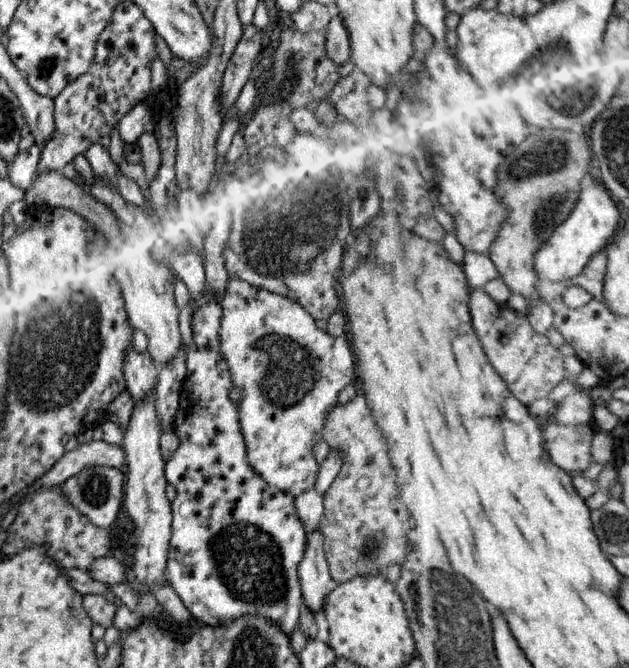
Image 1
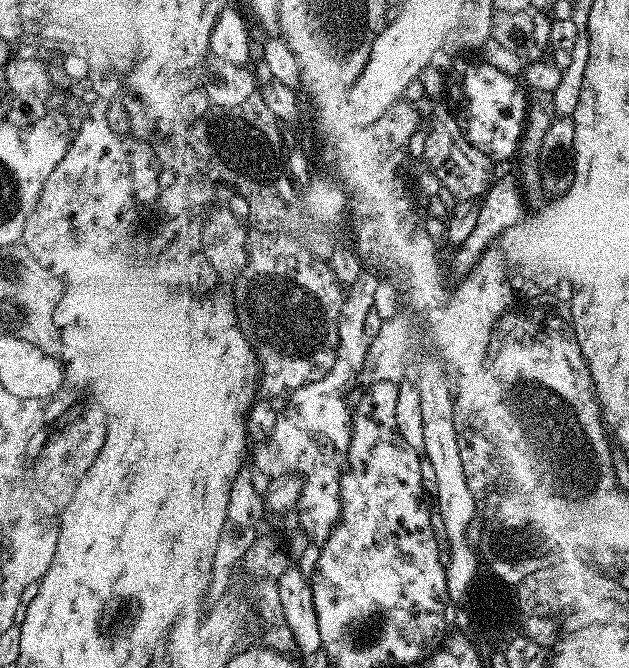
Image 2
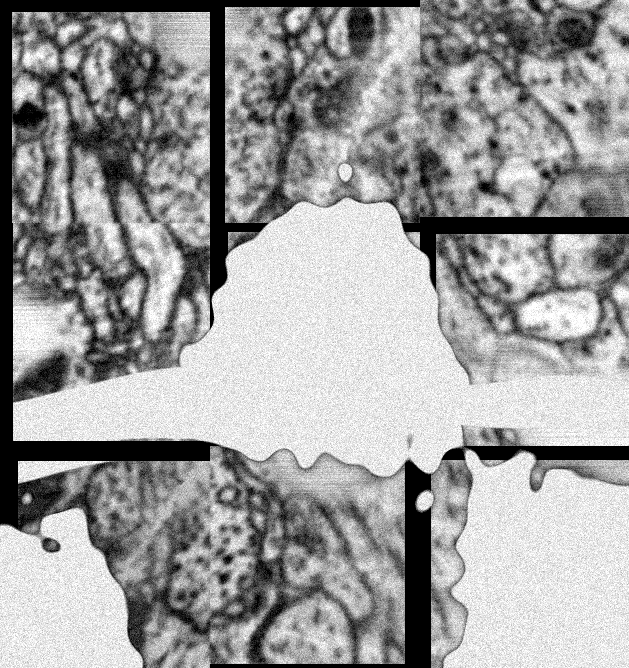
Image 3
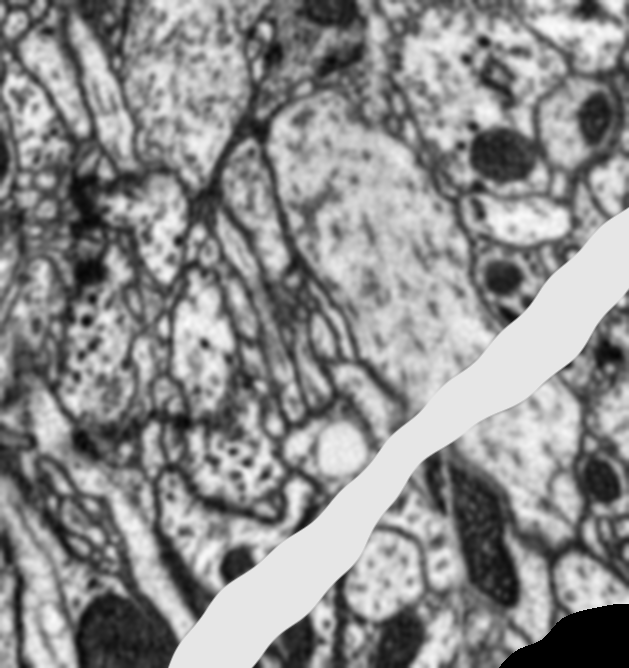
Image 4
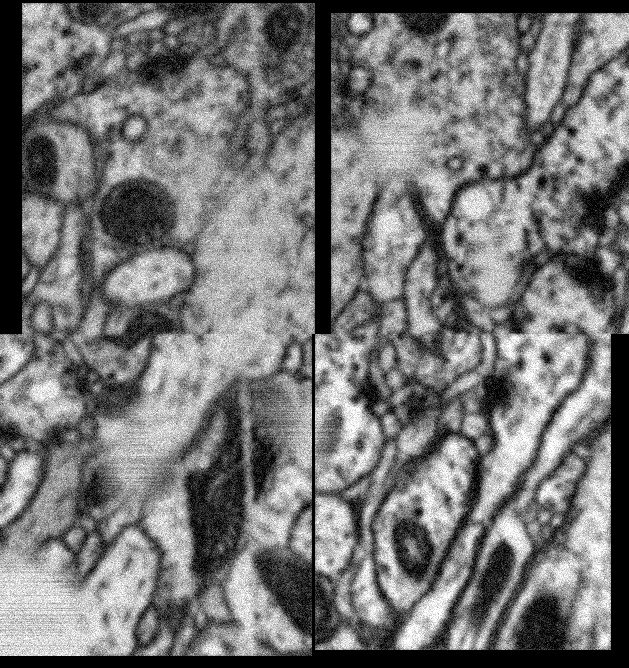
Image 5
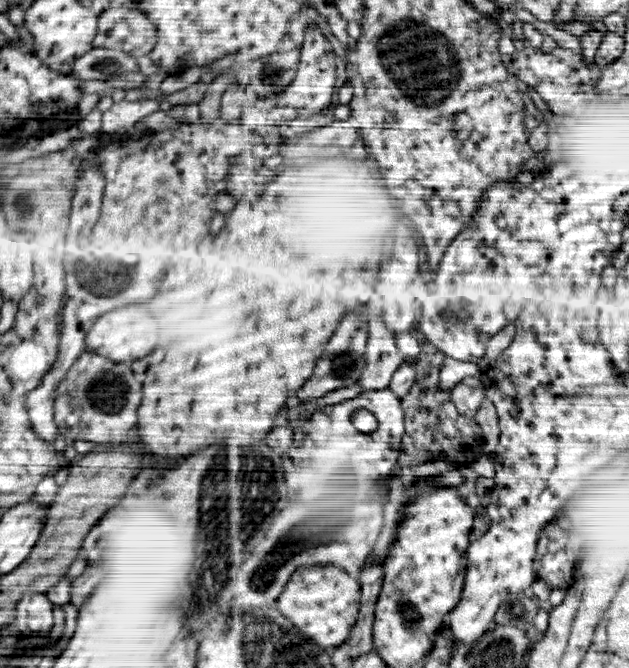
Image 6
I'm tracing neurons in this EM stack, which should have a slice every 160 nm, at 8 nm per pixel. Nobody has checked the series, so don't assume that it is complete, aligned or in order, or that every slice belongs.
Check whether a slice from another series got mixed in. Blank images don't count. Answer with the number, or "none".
none

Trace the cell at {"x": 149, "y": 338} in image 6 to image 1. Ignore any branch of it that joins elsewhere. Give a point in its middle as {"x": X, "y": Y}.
{"x": 596, "y": 221}

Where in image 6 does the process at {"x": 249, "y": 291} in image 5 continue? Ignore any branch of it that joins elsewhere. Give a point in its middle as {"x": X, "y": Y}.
{"x": 242, "y": 319}

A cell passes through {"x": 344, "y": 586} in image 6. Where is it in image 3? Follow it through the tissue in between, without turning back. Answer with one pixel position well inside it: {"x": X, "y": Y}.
{"x": 311, "y": 640}

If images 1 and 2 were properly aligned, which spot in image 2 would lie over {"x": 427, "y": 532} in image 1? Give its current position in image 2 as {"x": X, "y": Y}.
{"x": 188, "y": 630}

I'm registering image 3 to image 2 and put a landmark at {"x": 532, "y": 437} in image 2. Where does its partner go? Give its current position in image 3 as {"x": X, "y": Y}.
{"x": 61, "y": 381}

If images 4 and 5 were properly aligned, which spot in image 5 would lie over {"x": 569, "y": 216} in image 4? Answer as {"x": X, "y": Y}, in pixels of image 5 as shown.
{"x": 84, "y": 280}

